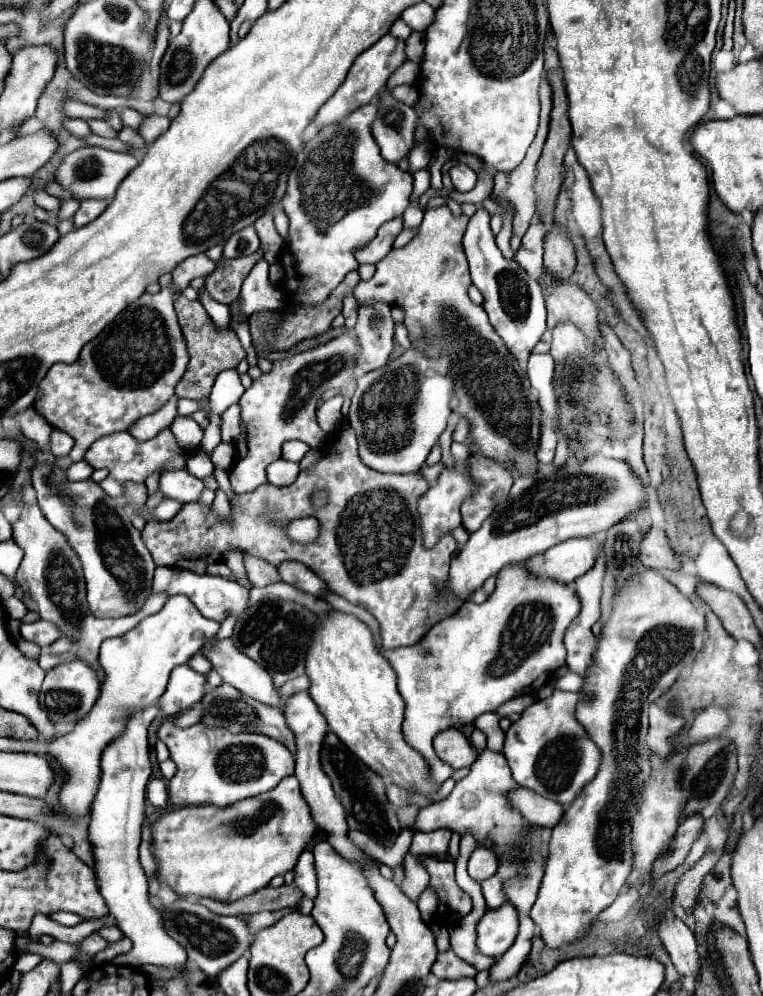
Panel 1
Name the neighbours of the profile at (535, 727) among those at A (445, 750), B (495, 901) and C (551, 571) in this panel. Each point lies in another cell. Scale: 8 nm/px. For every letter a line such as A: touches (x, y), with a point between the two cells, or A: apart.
A: apart
B: touches (510, 770)
C: apart

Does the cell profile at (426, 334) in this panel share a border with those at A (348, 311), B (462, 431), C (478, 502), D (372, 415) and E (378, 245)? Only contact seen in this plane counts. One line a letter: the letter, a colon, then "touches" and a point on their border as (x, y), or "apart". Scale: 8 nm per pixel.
A: touches (356, 300)
B: touches (469, 428)
C: touches (495, 460)
D: touches (448, 370)
E: touches (383, 257)

